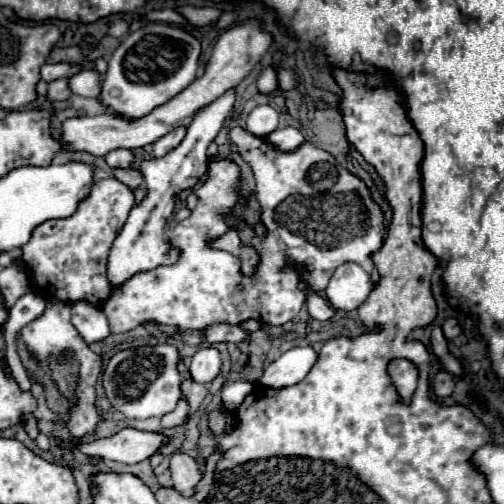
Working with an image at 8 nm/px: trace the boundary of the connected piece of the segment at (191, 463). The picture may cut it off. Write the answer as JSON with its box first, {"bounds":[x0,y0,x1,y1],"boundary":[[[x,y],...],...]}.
{"bounds":[170,453,202,495],"boundary":[[[174,453],[170,457],[170,473],[174,483],[172,487],[182,495],[192,495],[196,491],[196,483],[202,477],[196,461],[188,453]]]}

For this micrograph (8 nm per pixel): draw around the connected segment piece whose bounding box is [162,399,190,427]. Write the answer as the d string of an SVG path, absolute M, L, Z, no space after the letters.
M182 399L178 405L176 405L176 409L174 411L170 411L170 413L166 413L164 417L162 417L162 427L178 427L178 425L182 425L184 421L186 421L186 417L188 417L188 403Z

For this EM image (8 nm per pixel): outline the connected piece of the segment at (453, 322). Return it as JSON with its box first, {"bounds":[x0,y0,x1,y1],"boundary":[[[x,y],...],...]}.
{"bounds":[442,317,462,339],"boundary":[[[454,317],[446,319],[446,321],[444,321],[444,325],[442,325],[442,329],[444,329],[446,339],[454,339],[454,337],[458,337],[458,335],[462,333],[462,327],[460,327],[458,319],[454,319]]]}

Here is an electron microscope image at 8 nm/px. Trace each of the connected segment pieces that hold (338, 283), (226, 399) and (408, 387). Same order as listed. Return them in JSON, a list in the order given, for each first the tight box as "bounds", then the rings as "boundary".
[{"bounds":[326,263,374,311],"boundary":[[[346,263],[334,271],[326,287],[326,297],[334,309],[352,311],[366,301],[372,289],[374,285],[368,273],[356,263]]]},{"bounds":[222,381,254,411],"boundary":[[[234,381],[232,385],[226,385],[222,389],[222,403],[224,403],[224,407],[228,411],[234,411],[252,389],[254,389],[252,381]]]},{"bounds":[388,359,414,401],"boundary":[[[392,359],[388,363],[388,375],[396,383],[396,389],[400,391],[402,399],[408,401],[412,395],[412,375],[414,375],[412,363],[408,363],[406,359]]]}]

